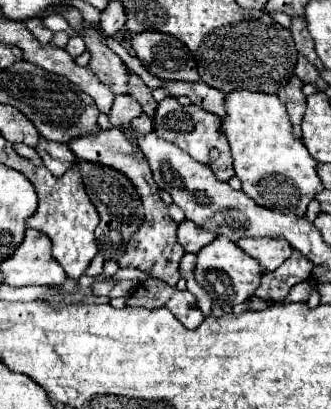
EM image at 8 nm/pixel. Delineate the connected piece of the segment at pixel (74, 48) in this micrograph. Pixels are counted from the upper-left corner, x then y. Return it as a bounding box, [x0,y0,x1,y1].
[65,37,85,57]

